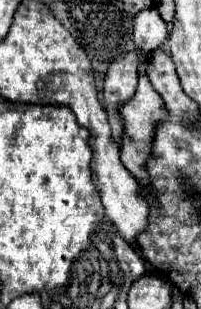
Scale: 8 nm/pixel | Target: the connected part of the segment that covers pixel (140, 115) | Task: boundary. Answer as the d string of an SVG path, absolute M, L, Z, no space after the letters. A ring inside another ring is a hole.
M147 61L139 63L139 85L137 85L137 93L131 101L127 101L121 107L121 117L125 121L125 129L127 129L127 137L131 141L123 141L121 145L121 161L123 165L131 171L131 175L149 189L149 175L147 175L147 159L151 155L151 143L155 137L155 127L159 127L163 121L167 121L167 107L161 99L161 95L151 87L149 79L147 79Z

